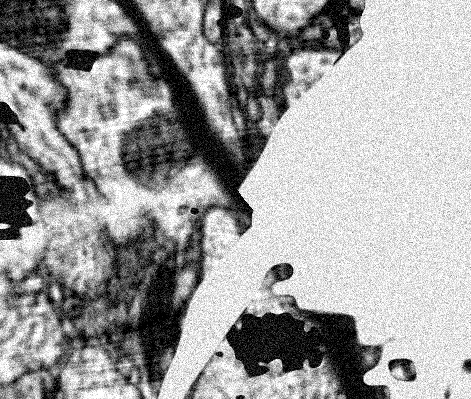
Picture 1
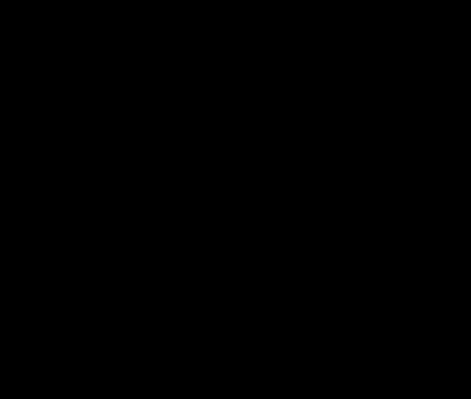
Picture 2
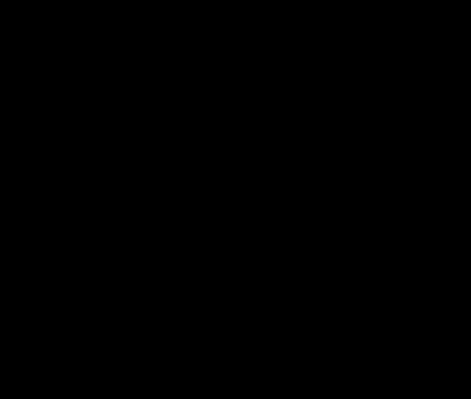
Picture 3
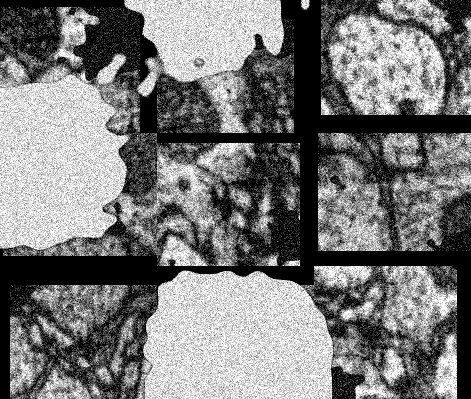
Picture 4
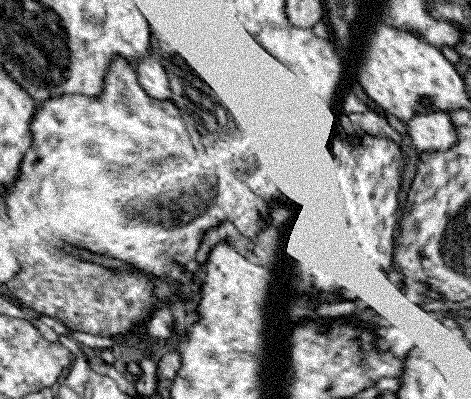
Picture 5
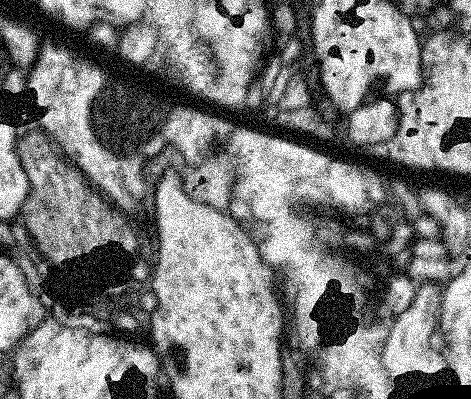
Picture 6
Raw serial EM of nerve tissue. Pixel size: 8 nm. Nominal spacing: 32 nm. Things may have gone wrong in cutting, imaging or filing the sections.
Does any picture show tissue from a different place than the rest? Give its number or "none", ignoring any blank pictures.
none

